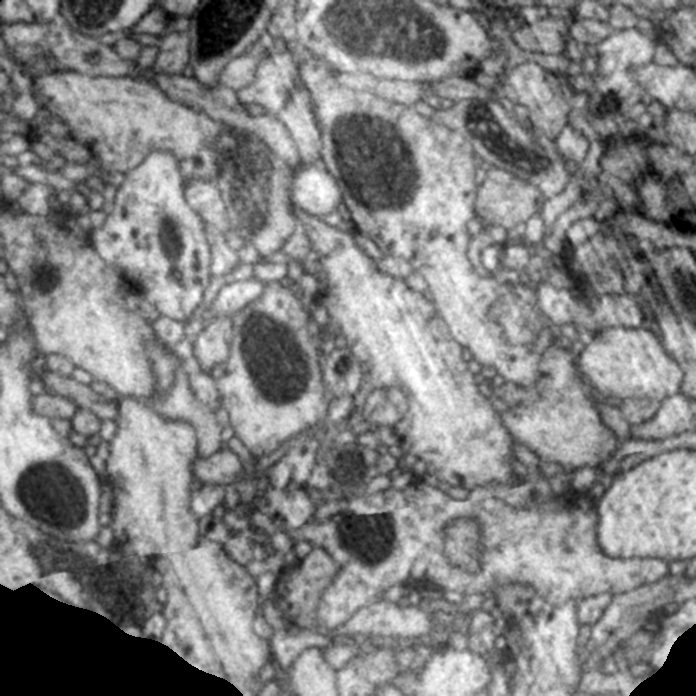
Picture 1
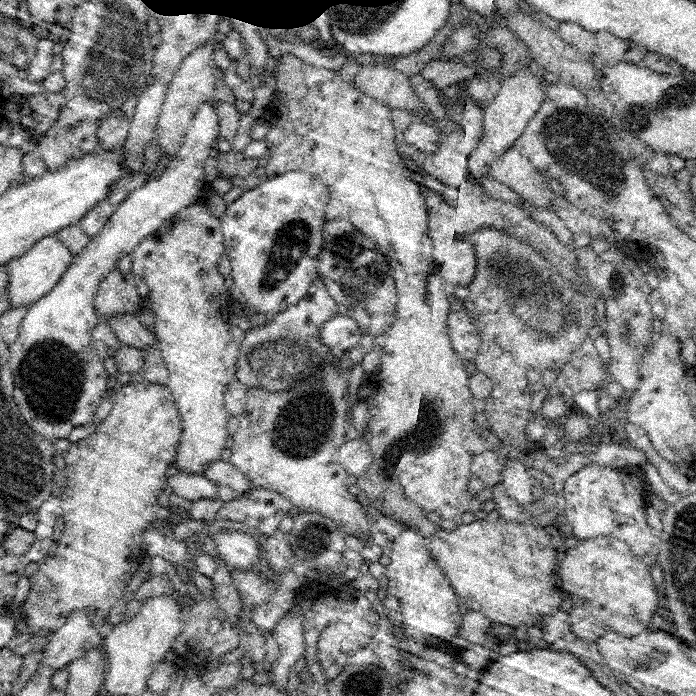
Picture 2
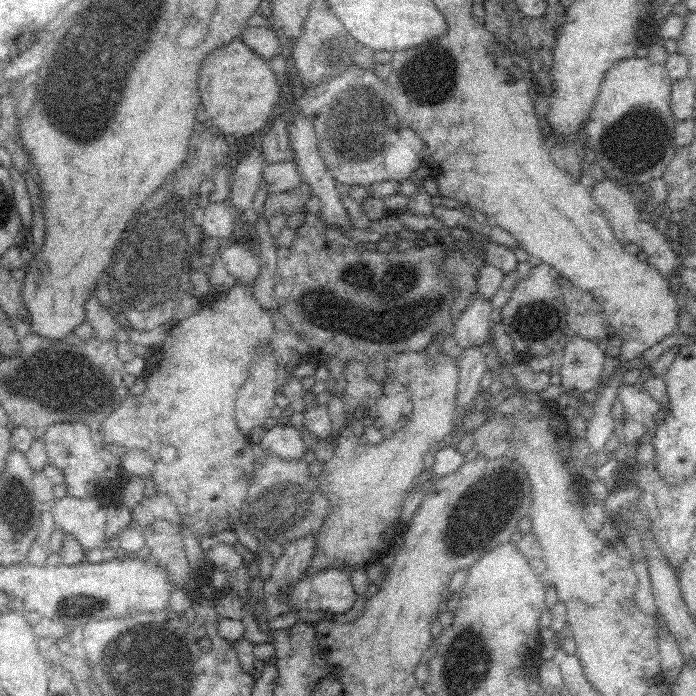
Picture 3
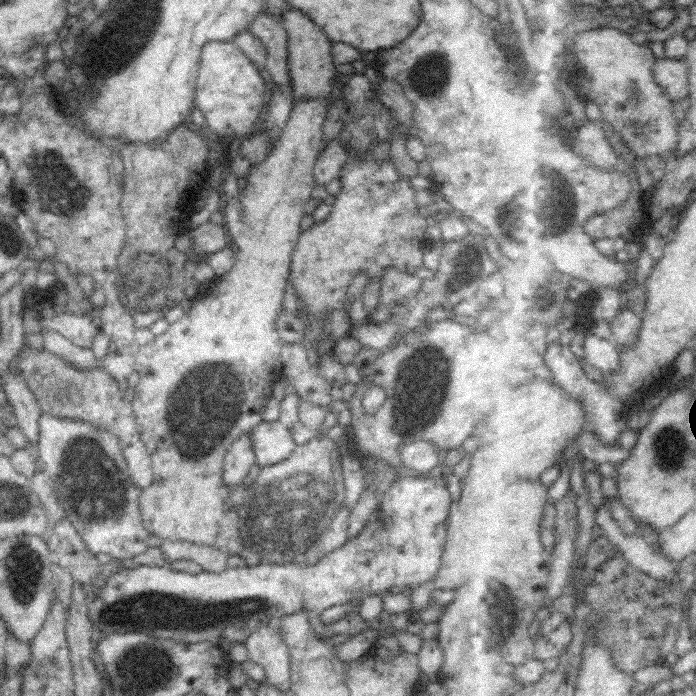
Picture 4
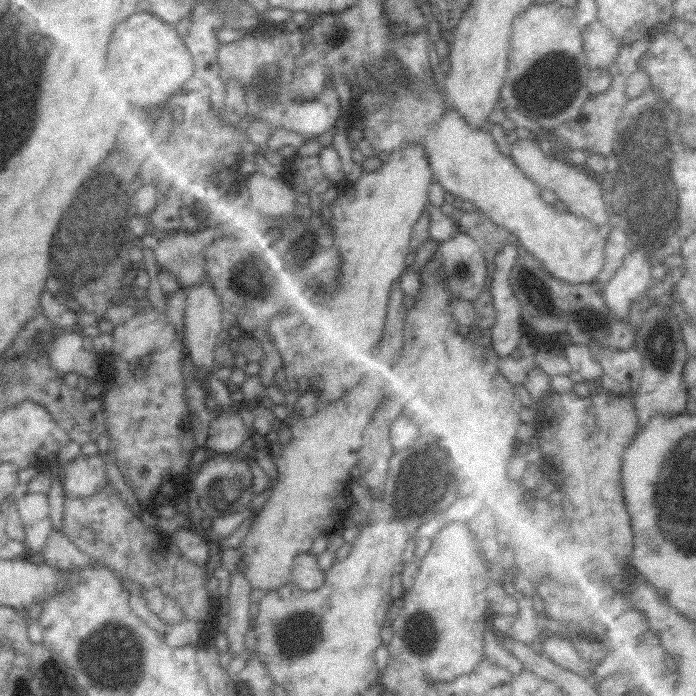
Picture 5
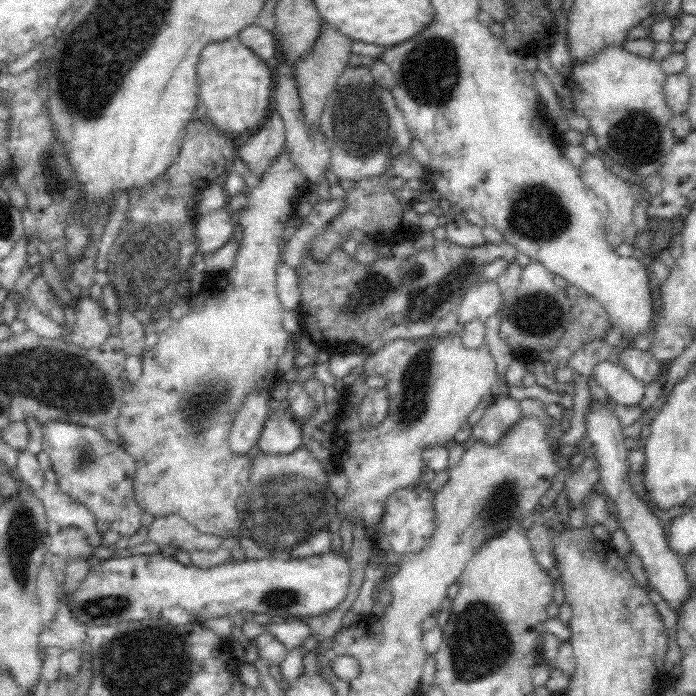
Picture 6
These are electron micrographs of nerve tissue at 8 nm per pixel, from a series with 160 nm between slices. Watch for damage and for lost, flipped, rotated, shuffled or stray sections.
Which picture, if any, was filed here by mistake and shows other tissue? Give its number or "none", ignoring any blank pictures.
none

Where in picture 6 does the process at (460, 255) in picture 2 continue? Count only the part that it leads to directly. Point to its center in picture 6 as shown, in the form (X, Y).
(281, 436)

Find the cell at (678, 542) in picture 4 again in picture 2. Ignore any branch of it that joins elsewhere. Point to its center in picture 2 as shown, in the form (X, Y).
(31, 276)

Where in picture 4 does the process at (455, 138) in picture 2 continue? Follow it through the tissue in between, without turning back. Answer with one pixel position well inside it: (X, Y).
(203, 384)

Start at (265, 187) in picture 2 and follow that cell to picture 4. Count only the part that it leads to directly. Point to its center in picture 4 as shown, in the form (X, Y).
(403, 544)

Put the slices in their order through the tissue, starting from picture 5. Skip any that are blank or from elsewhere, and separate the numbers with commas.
5, 3, 6, 4, 1, 2

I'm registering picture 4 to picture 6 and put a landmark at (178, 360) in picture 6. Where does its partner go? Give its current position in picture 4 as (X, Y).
(178, 368)

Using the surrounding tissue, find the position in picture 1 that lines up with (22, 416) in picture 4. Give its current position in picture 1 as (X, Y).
(479, 7)

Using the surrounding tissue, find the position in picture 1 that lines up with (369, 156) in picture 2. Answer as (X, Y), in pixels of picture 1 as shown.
(183, 122)

